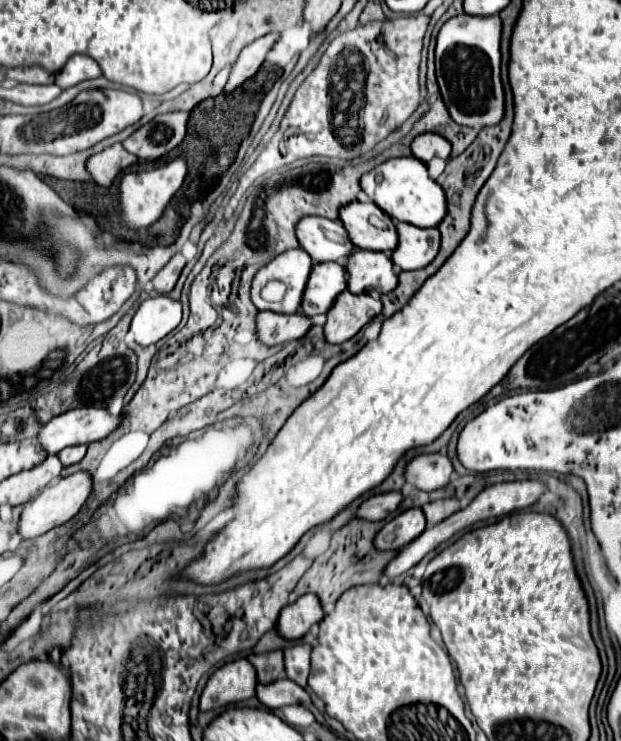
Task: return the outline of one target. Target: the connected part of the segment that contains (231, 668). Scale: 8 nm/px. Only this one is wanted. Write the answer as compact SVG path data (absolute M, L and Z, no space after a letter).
M247 658L233 660L209 678L203 694L201 694L201 710L219 708L225 704L241 702L255 696L257 672Z

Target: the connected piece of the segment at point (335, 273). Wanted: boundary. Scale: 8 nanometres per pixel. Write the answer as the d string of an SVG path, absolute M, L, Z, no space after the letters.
M315 264L315 268L311 268L311 276L303 292L301 312L307 318L325 314L345 288L347 276L341 264Z

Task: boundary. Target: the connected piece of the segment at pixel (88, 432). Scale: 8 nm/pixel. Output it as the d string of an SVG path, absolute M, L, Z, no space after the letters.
M75 408L45 424L39 442L47 454L57 454L67 446L99 442L115 432L121 422L123 414L111 414L107 408Z

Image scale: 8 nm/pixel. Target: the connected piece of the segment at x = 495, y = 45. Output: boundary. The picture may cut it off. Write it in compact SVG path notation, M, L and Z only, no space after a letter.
M453 16L443 24L437 36L435 48L435 66L437 66L437 82L441 88L441 96L447 104L451 118L461 126L471 126L481 130L483 126L495 126L503 118L503 86L501 86L501 18L499 16Z

